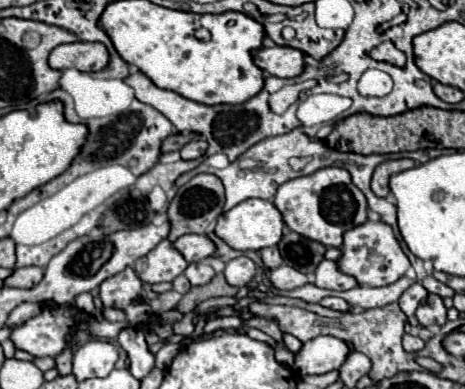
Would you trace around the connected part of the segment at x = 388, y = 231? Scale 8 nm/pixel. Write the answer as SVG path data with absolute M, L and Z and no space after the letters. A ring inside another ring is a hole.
M366 220L366 224L358 224L358 226L346 230L340 252L342 252L342 256L336 260L338 270L348 276L354 276L360 286L378 288L378 286L394 284L410 268L408 256L402 252L398 240L394 238L392 228L386 222Z

